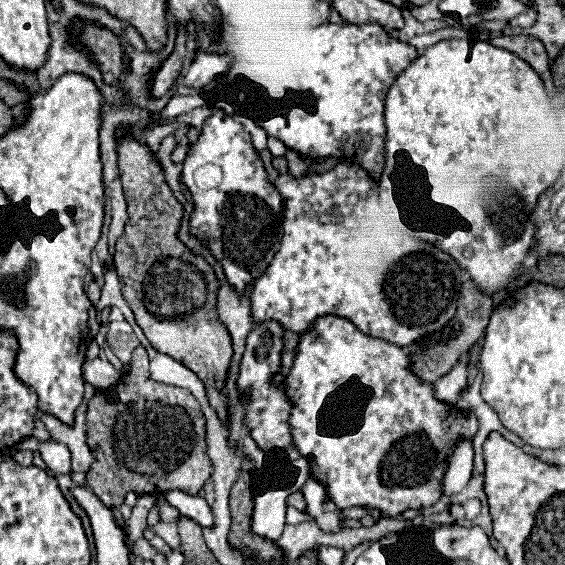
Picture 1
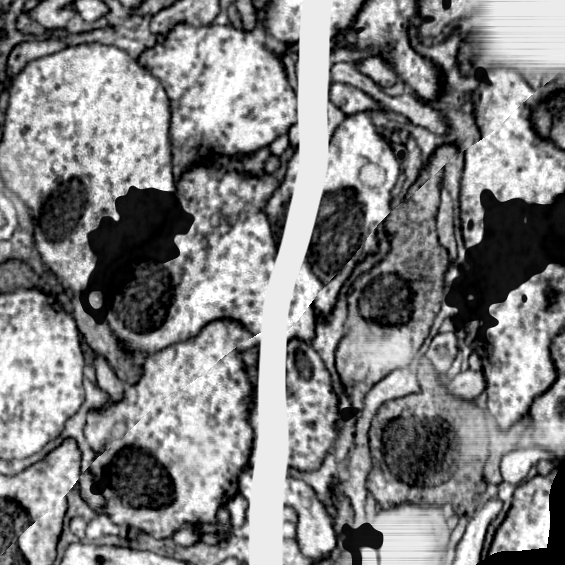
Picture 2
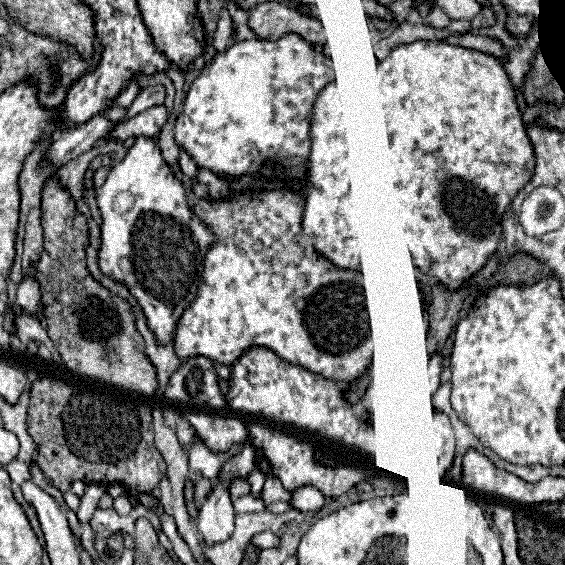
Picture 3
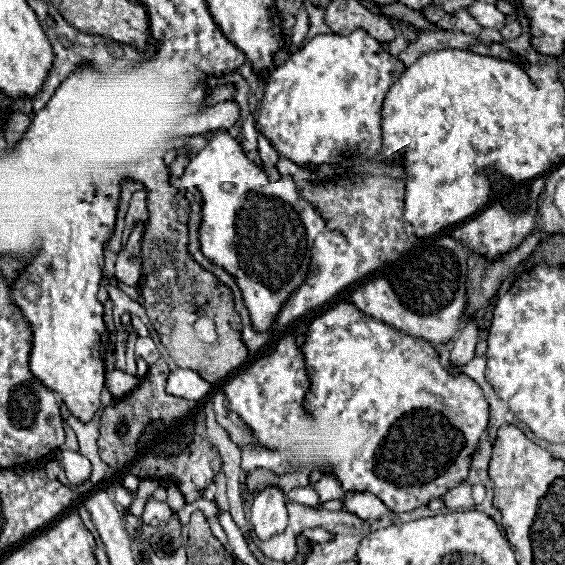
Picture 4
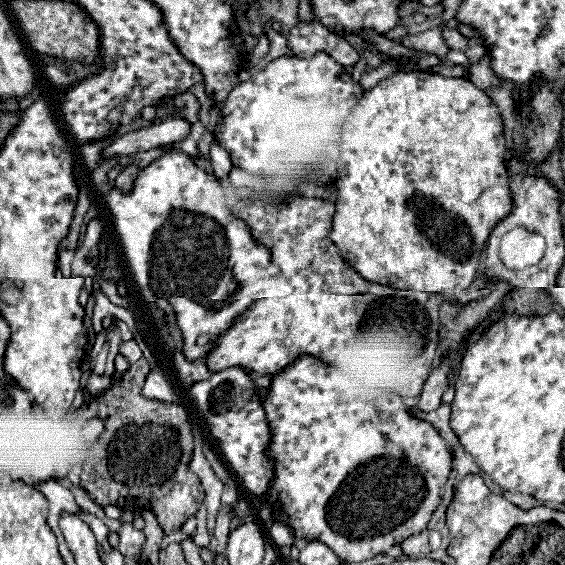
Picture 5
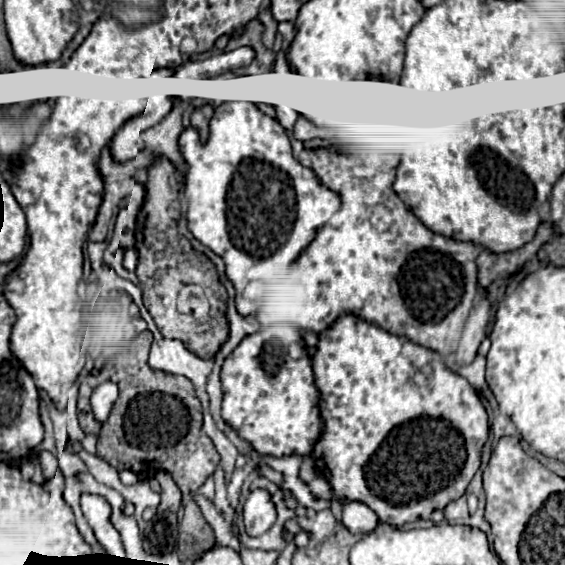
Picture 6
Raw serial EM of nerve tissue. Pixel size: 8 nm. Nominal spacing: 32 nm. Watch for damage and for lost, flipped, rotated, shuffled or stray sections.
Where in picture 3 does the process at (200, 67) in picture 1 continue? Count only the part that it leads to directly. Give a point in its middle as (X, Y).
(127, 98)

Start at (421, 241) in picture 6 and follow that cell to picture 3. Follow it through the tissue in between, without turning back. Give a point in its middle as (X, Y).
(263, 287)

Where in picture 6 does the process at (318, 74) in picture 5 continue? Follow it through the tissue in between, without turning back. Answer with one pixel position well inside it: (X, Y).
(352, 32)

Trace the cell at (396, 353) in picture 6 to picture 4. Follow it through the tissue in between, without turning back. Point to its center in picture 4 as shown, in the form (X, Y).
(388, 417)

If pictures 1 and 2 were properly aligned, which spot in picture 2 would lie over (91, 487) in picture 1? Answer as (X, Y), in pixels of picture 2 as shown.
(482, 497)

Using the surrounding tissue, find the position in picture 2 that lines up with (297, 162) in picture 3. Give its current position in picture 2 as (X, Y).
(180, 144)

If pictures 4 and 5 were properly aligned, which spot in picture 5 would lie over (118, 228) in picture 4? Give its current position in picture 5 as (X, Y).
(75, 230)

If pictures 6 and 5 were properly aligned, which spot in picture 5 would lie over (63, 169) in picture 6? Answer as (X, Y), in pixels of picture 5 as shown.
(34, 176)

